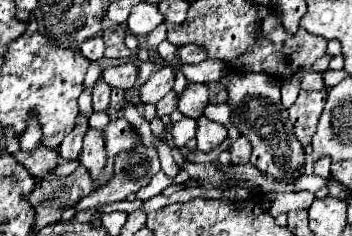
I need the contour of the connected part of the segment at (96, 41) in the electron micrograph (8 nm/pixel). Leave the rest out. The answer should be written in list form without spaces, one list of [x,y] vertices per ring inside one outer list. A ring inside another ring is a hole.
[[[95,36],[95,38],[85,40],[85,44],[81,44],[81,52],[83,52],[83,56],[87,56],[89,60],[99,60],[99,58],[103,58],[103,52],[105,52],[103,38],[101,38],[101,36]]]

